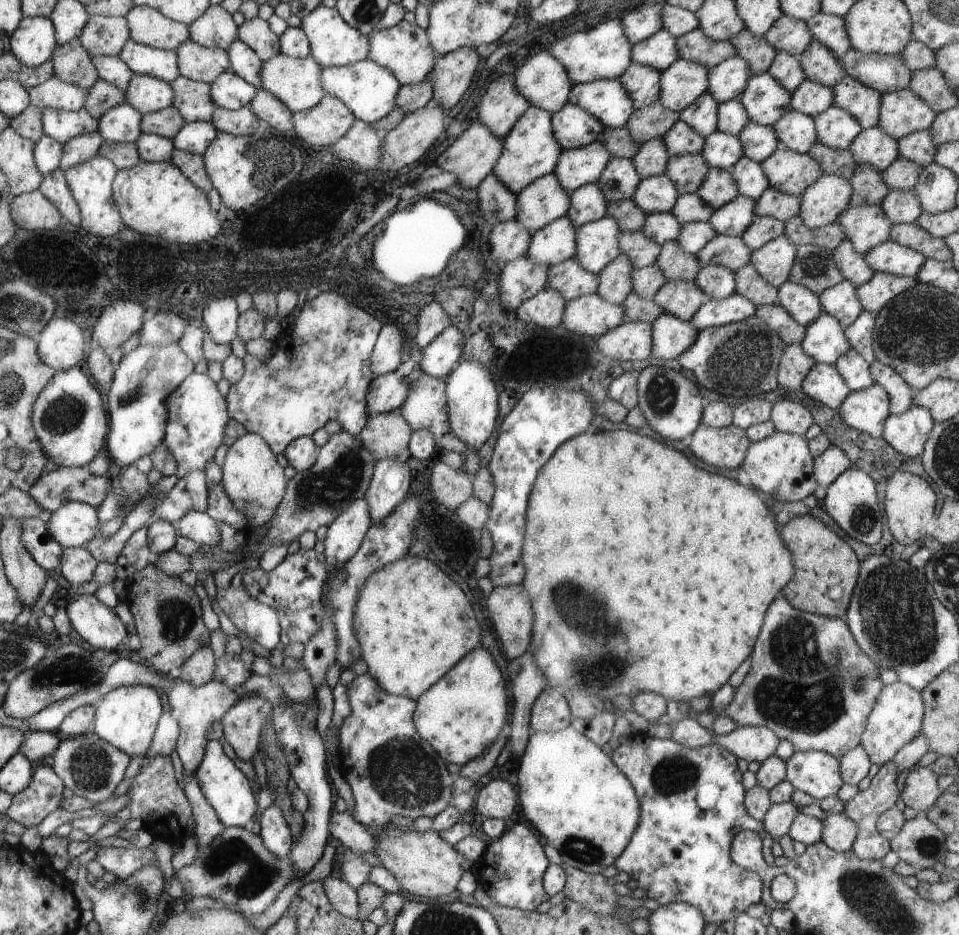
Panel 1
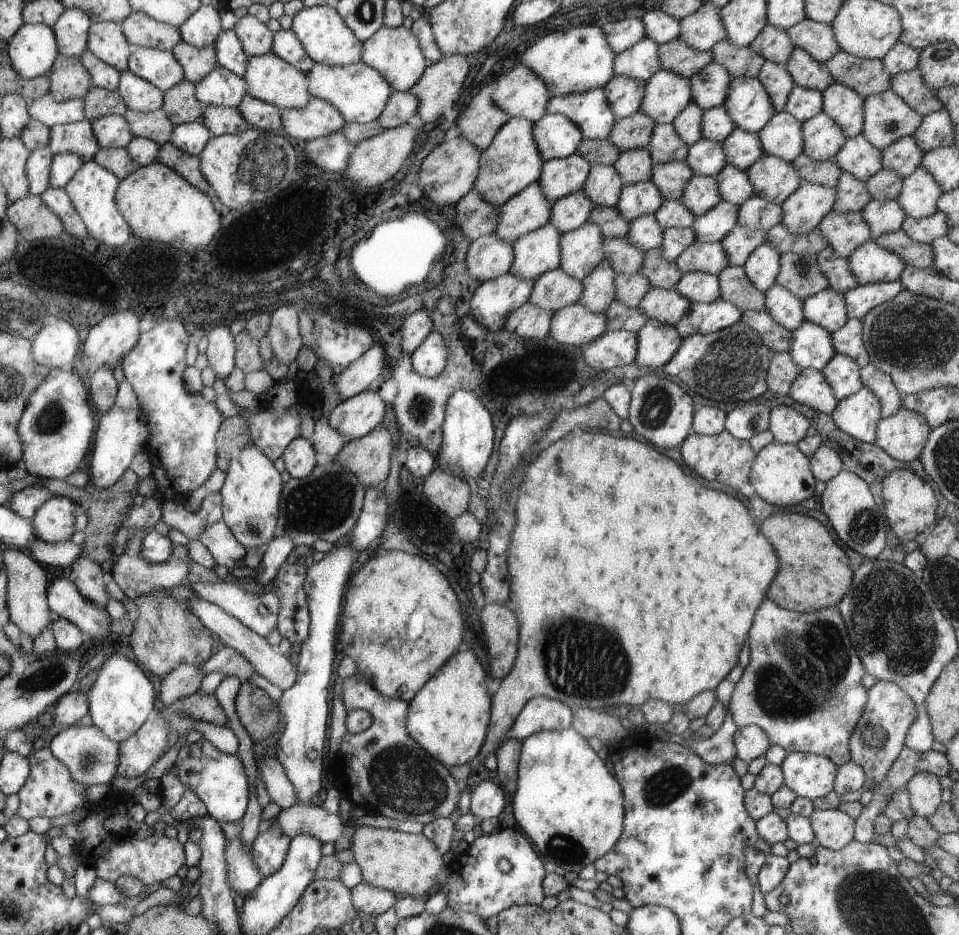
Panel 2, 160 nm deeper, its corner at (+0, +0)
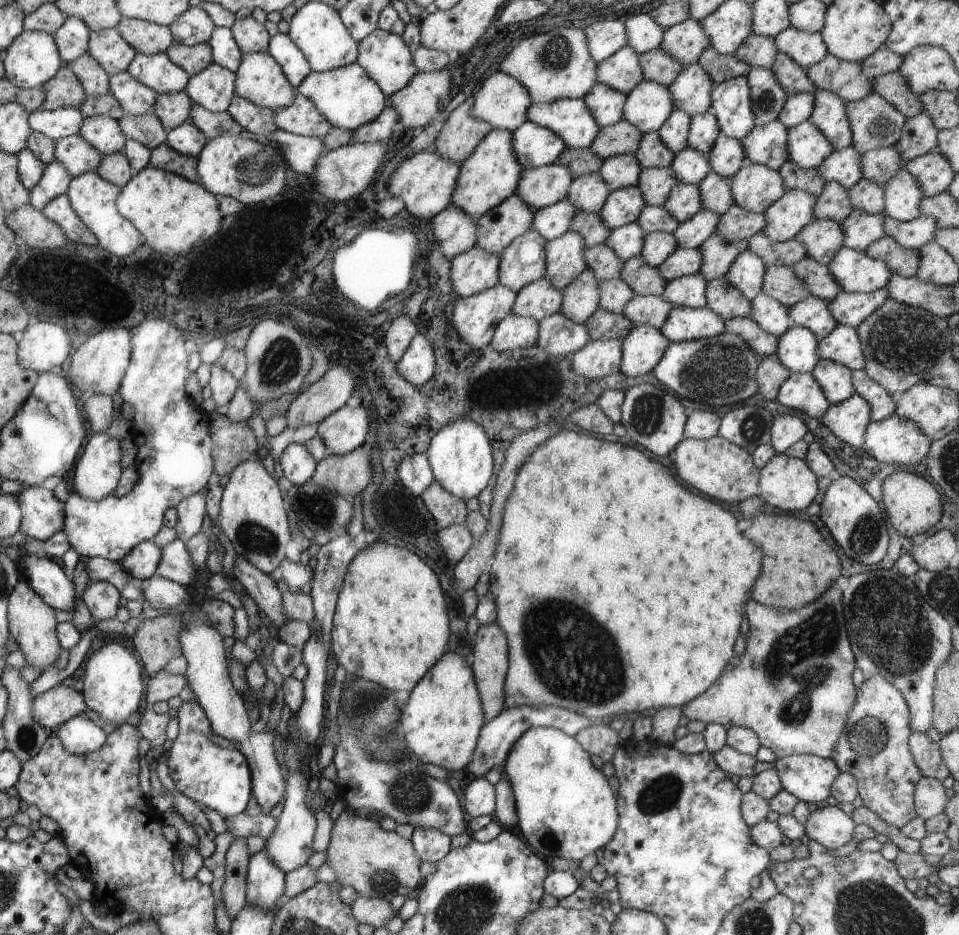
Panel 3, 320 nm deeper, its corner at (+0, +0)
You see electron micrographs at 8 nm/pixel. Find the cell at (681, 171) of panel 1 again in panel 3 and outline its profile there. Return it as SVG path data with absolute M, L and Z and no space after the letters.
M671 167L646 168L640 172L638 188L645 195L646 204L664 206L670 196L670 190L678 184L678 178Z

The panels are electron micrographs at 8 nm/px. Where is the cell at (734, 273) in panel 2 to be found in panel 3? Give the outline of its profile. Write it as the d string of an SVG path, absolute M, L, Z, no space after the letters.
M726 276L714 278L709 283L705 307L714 310L726 321L732 318L747 318L752 314L752 300L744 298L742 292L726 280Z

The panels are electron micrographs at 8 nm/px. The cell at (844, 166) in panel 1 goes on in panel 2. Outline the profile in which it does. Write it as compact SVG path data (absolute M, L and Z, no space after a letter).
M800 154L792 164L799 169L802 181L822 184L823 186L830 186L830 188L836 187L840 176L843 174L842 168L834 162L834 158L815 162L812 158L808 158L806 154Z

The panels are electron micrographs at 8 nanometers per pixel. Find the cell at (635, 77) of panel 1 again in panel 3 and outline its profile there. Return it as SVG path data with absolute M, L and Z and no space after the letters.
M598 82L583 100L601 128L623 120L622 114L624 114L624 104L626 104L624 92L618 92L612 86Z

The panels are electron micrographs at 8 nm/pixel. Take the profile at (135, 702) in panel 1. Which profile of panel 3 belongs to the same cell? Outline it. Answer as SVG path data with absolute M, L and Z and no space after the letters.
M106 644L86 660L86 672L84 672L84 688L82 696L87 709L100 716L102 722L110 722L114 726L134 722L130 716L138 710L142 698L144 698L144 682L142 682L142 666L140 662L120 644Z

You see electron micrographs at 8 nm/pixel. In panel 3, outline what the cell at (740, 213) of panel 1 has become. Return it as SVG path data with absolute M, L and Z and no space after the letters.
M700 210L687 222L680 223L680 226L672 232L676 238L678 247L696 249L700 248L712 234L720 222L720 216L710 210Z

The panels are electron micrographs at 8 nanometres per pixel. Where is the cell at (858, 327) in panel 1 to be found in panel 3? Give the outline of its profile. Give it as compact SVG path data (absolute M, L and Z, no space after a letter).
M845 325L836 326L828 336L818 341L818 356L848 366L851 371L862 370L865 365L857 329Z

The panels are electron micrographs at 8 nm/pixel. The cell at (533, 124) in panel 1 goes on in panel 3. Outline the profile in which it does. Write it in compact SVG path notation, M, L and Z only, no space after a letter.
M494 128L470 158L460 163L461 177L452 201L453 206L464 210L472 220L478 220L490 210L497 209L502 202L513 197L518 190L518 182L522 180L524 166L518 162L512 148L512 132L502 128Z

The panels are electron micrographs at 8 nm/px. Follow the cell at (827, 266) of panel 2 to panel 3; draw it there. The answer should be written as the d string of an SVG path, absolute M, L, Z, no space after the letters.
M806 256L793 268L798 280L806 284L811 296L832 301L843 291L842 286L839 286L838 282L830 275L828 266L819 264L812 256Z

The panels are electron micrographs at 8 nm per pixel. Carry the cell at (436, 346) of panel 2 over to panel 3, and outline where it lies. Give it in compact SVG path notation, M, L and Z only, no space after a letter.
M422 330L414 336L410 348L404 352L398 363L400 374L410 380L414 386L423 386L434 377L437 369L437 355L433 344L426 338Z

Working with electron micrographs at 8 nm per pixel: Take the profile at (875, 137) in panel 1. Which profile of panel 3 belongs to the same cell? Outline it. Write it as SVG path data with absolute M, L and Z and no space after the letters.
M854 144L844 150L836 150L818 166L817 170L822 178L826 178L826 183L840 182L844 188L849 189L863 178L862 154L856 150L858 148L854 148Z

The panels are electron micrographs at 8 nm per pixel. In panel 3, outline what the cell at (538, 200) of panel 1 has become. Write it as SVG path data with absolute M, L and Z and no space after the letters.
M517 193L502 202L497 209L478 219L478 248L501 254L516 238L534 226L535 209L530 208Z

